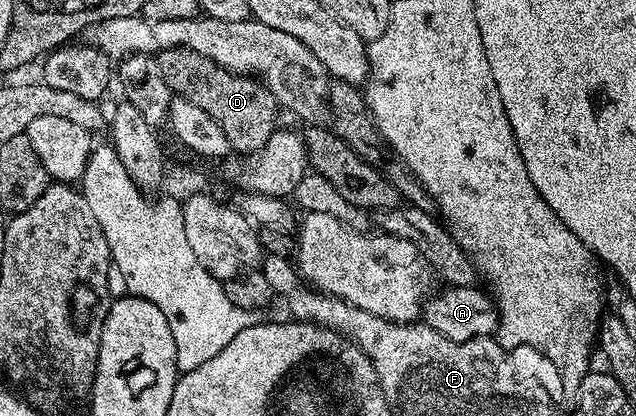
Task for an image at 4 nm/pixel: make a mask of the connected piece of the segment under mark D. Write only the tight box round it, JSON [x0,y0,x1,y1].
[156,48,280,156]

